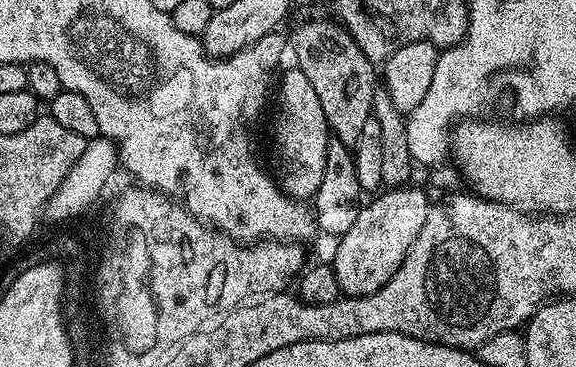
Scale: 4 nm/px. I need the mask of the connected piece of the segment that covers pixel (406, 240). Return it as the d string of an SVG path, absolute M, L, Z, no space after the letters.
M391 187L360 208L353 227L338 238L333 264L340 294L348 297L364 297L373 295L402 267L409 247L413 247L413 239L425 227L429 200L419 189L412 187Z

